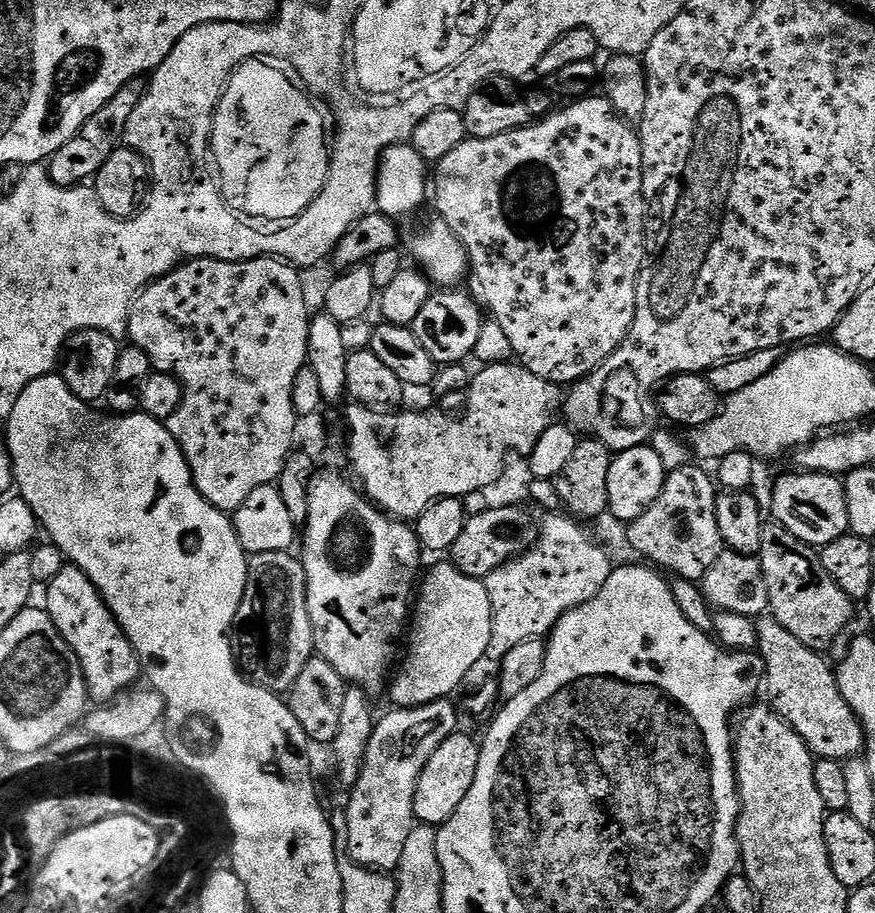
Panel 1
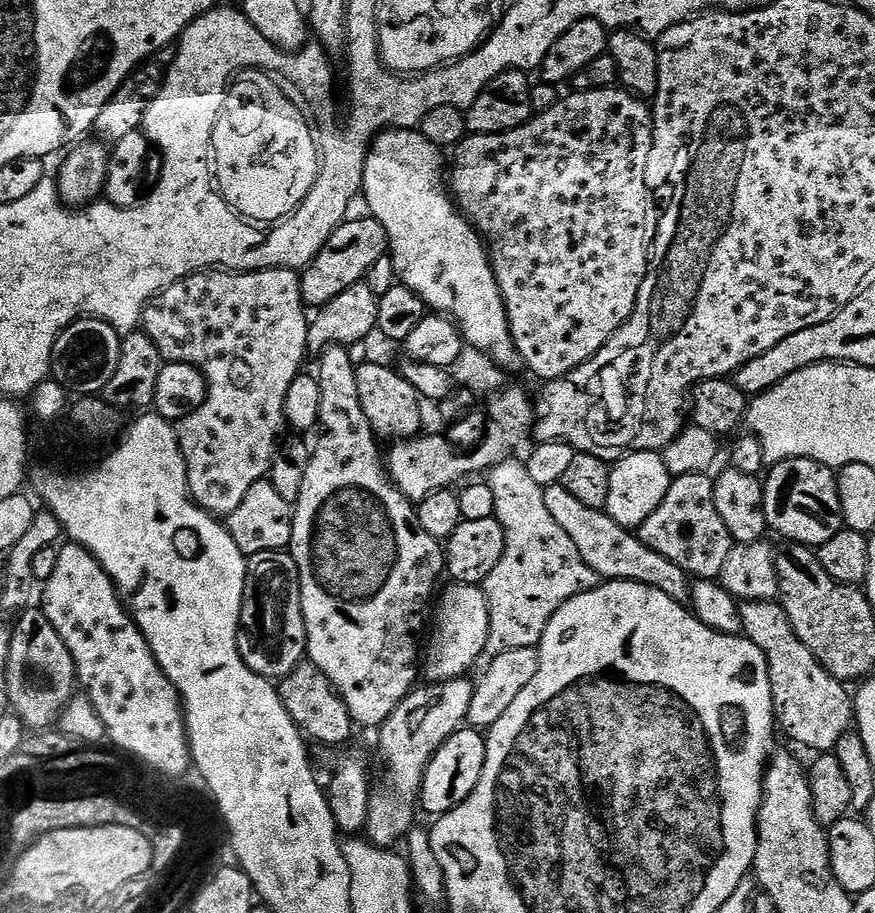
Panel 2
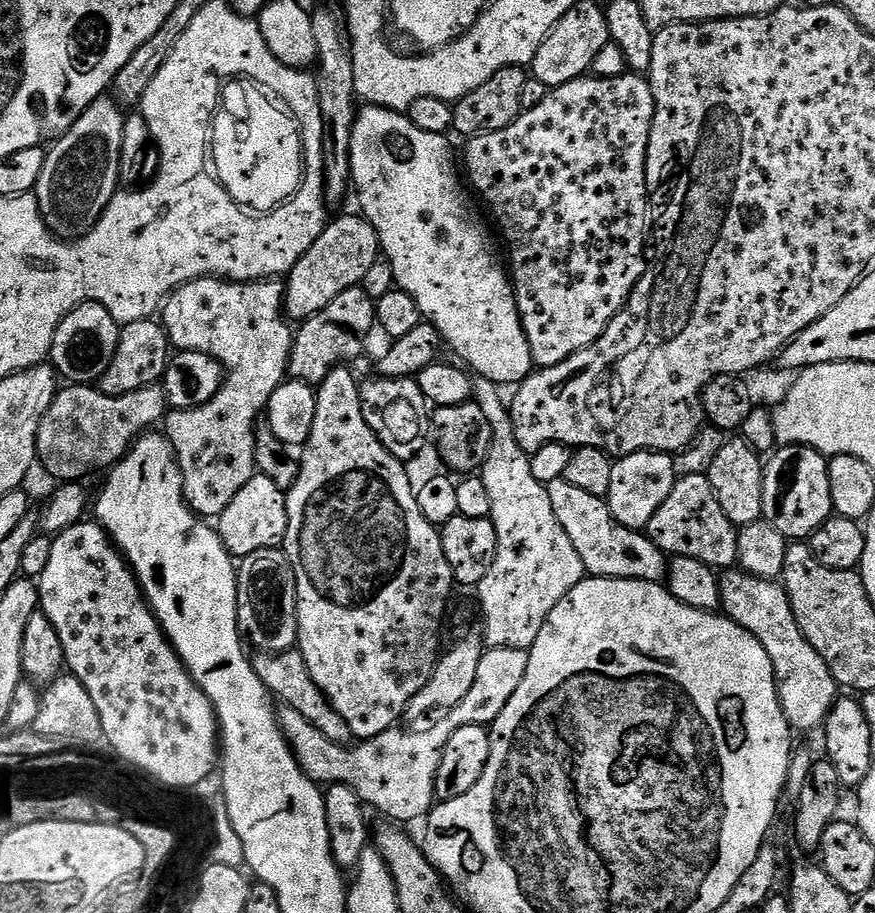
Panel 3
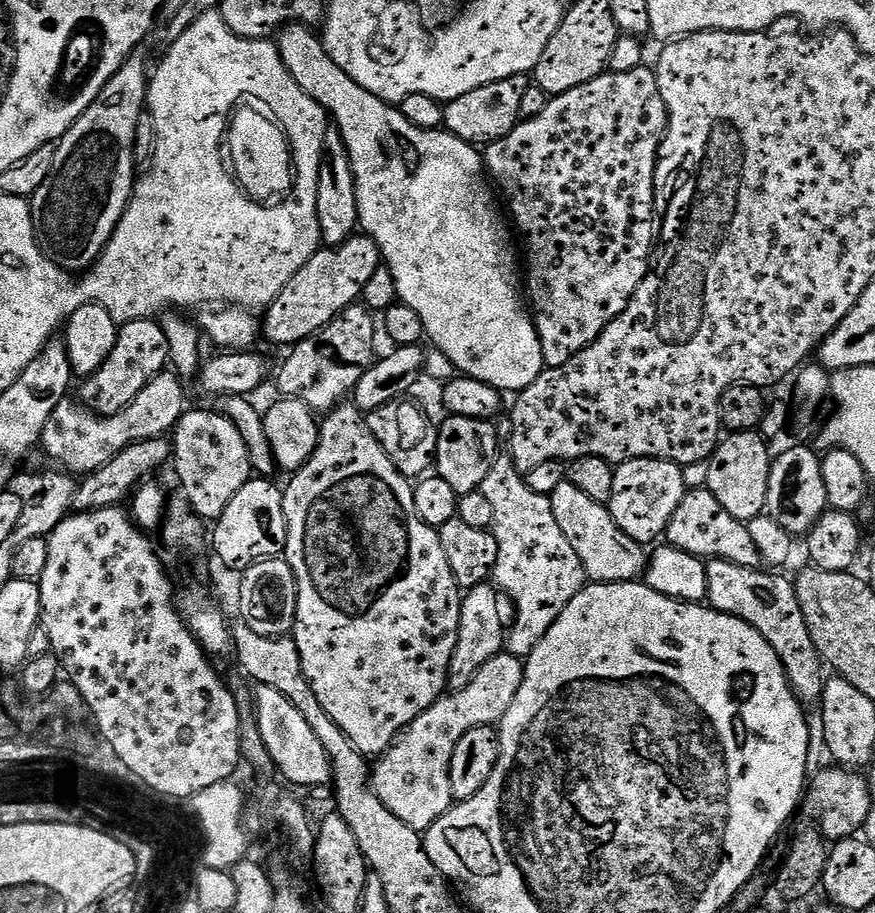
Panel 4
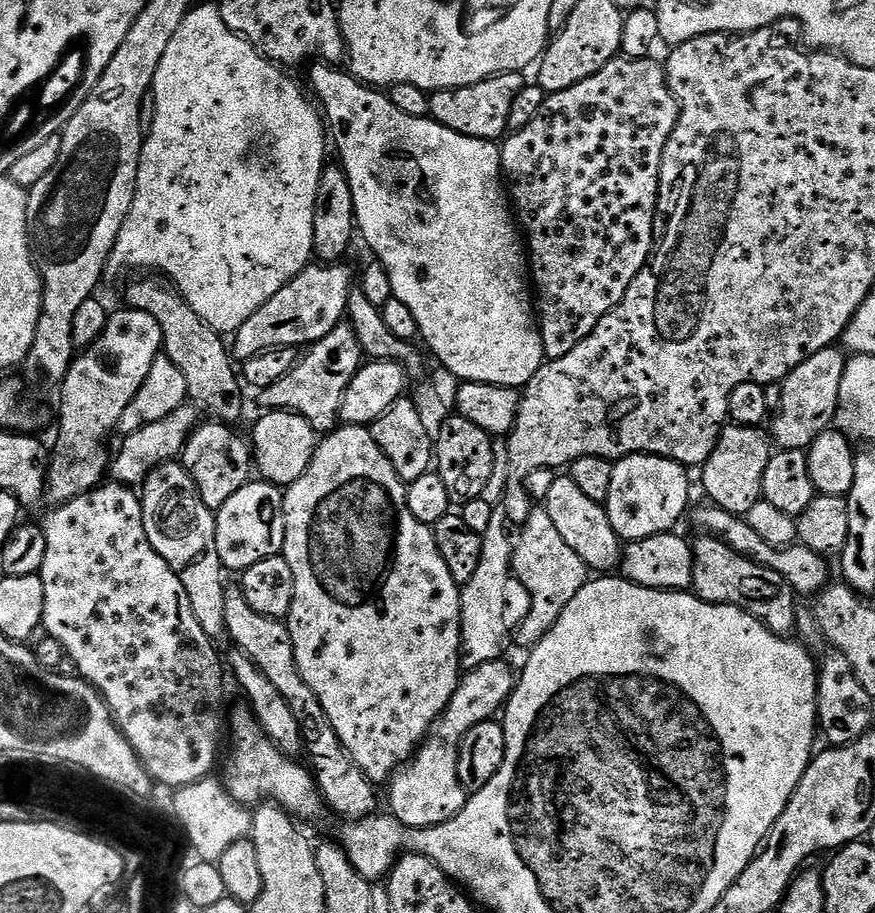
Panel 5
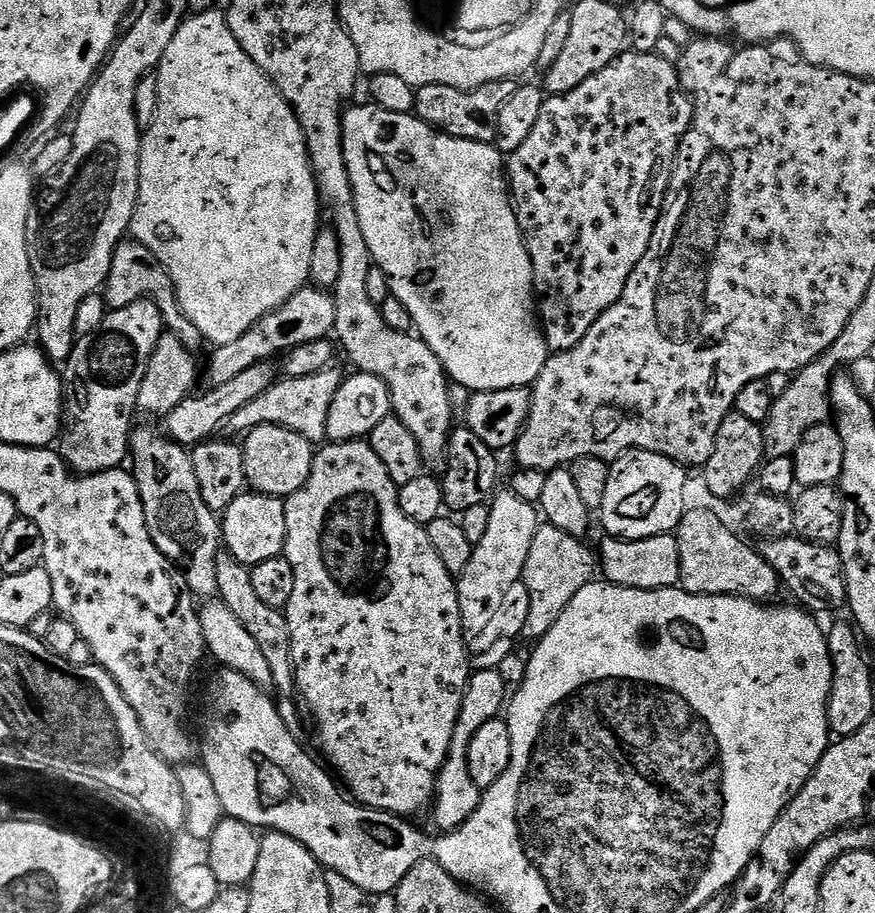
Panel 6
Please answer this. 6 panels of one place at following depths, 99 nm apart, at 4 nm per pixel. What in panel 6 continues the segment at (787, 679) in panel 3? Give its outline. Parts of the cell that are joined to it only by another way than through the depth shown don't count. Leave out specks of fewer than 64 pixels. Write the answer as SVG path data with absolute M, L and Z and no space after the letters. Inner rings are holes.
M689 507L680 520L674 533L678 542L678 554L680 555L680 583L679 587L685 592L695 596L747 596L750 600L768 602L773 599L776 591L781 591L780 576L762 558L762 554L755 548L751 548L740 536L735 536L728 529L728 524L716 512L708 508Z

